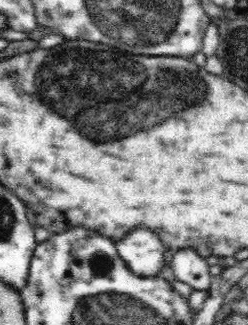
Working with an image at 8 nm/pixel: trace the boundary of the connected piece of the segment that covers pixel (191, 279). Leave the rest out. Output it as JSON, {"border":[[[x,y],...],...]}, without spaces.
{"border":[[[194,250],[174,252],[171,267],[176,279],[188,283],[192,291],[207,290],[210,286],[210,266],[206,257],[198,256]]]}

